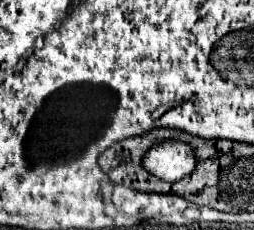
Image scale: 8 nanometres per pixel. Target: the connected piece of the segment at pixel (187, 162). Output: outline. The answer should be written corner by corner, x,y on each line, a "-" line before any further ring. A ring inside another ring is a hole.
161,142
145,156
145,168
167,182
175,182
177,178
191,174
195,164
193,150
183,142

